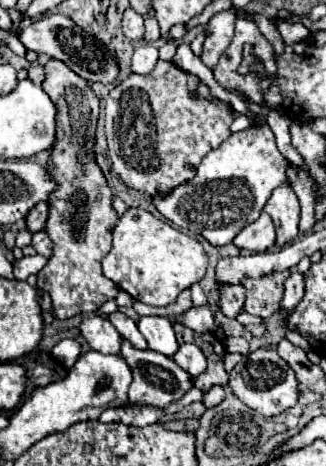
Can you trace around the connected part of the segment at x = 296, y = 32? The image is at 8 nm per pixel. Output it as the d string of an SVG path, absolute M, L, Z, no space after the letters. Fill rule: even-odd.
M276 20L276 28L284 40L284 44L292 46L296 42L302 42L306 38L310 38L310 30L304 28L302 24L292 24L292 22L282 22L282 20Z

